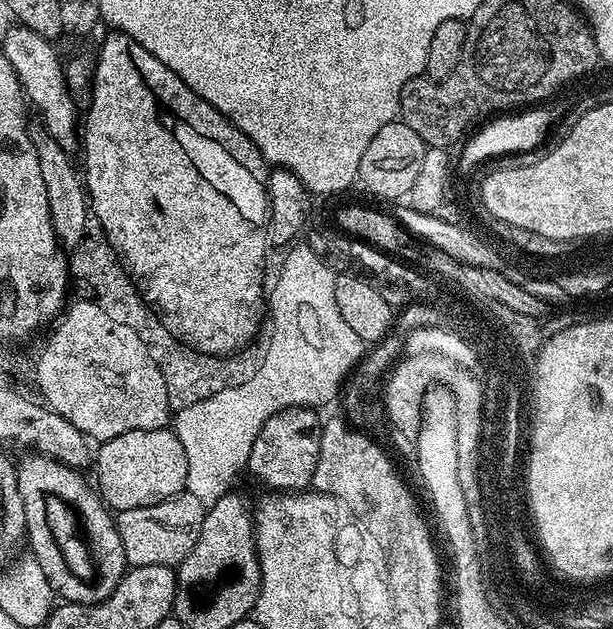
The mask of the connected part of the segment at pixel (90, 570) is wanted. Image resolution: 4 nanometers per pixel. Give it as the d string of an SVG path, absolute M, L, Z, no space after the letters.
M25 454L20 461L16 461L17 481L19 482L19 494L23 498L23 506L25 507L25 535L27 537L27 548L29 544L31 556L37 560L39 566L43 568L47 582L53 587L54 593L62 601L71 604L98 604L108 598L115 590L115 586L119 586L119 582L125 577L127 565L125 555L123 554L123 542L119 538L119 530L114 513L110 511L104 500L101 499L96 487L92 483L89 484L81 477L82 473L73 468L68 468L65 464L60 464L58 460L52 460L49 456L40 454Z

